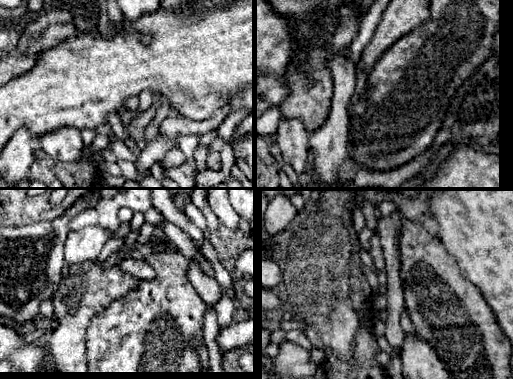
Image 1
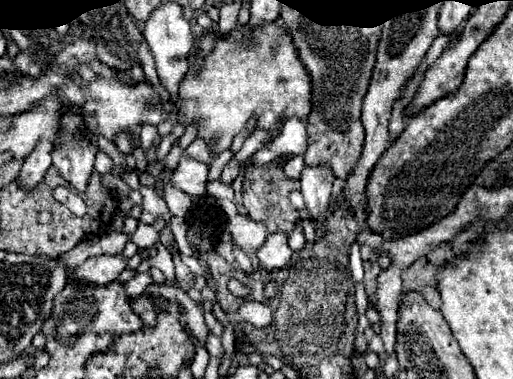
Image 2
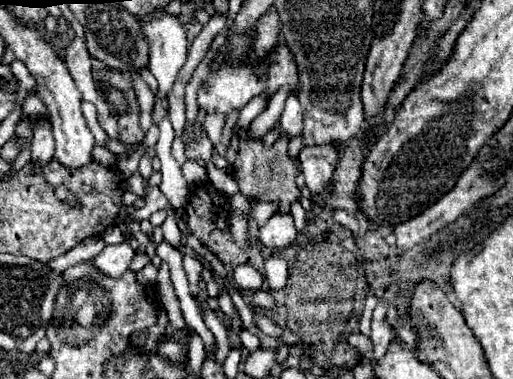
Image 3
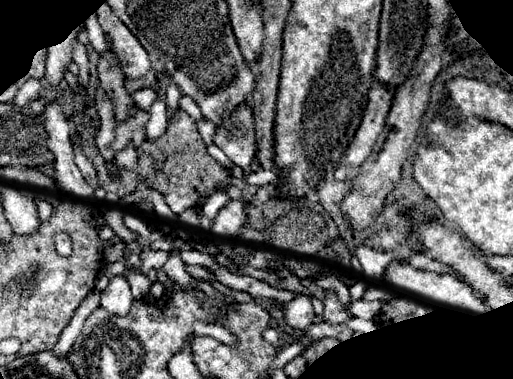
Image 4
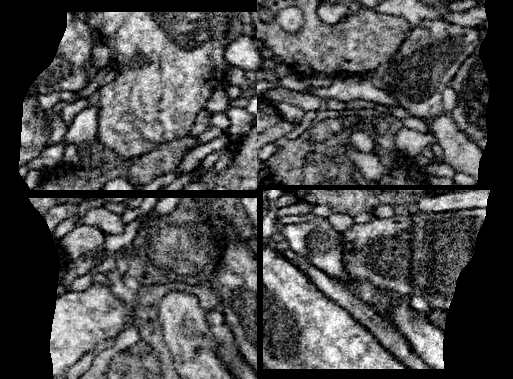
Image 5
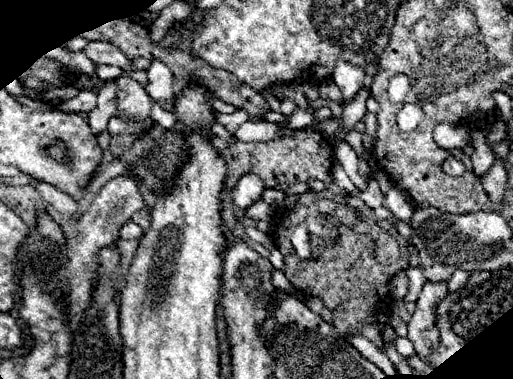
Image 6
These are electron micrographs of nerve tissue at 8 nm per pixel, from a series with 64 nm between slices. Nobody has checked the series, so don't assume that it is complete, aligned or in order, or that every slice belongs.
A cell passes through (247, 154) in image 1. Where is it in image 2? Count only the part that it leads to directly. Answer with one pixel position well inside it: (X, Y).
(266, 192)

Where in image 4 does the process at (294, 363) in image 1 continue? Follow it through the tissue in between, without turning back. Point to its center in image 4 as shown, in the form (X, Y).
(336, 313)

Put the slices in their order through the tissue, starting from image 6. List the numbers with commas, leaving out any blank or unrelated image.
6, 5, 4, 3, 2, 1

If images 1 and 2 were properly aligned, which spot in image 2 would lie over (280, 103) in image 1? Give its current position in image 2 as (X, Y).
(306, 154)

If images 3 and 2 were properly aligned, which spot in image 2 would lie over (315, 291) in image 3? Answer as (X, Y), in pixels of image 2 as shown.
(309, 308)

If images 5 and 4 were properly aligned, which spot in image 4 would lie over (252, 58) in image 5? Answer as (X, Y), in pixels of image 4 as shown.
(116, 277)

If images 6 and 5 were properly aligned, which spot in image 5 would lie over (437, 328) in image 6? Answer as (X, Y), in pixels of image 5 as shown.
(468, 145)

